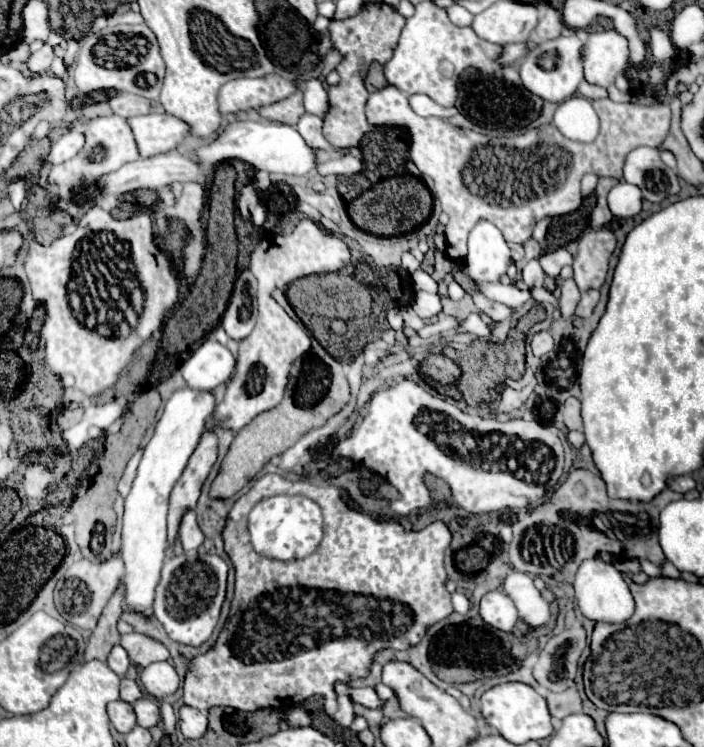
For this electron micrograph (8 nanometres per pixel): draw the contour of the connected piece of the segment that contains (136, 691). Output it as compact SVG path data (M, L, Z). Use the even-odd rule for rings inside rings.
M123 677L121 679L121 699L127 703L135 703L141 697L143 697L143 693L141 693L141 687L137 685L137 681Z

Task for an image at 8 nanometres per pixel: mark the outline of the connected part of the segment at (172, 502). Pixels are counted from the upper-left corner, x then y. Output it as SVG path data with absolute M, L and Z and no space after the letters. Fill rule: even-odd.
M205 431L201 437L201 443L191 455L181 479L177 481L169 497L169 517L167 517L167 533L171 533L167 539L169 545L177 541L183 515L197 507L201 487L215 461L217 461L217 437L215 433Z

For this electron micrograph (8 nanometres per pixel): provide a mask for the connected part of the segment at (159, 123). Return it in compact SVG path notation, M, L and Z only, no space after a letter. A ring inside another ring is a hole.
M149 113L143 117L129 117L127 121L133 127L141 157L175 151L191 131L183 119L169 113Z

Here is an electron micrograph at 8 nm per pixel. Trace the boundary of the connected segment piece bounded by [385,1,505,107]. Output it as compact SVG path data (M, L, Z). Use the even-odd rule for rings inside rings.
M423 1L415 5L415 15L407 19L397 51L393 59L385 63L385 77L389 85L401 89L407 95L423 93L429 95L441 107L453 107L459 97L459 75L473 67L485 75L501 73L505 69L499 63L503 47L489 43L473 31L473 27L457 27L449 21L447 9L435 5L433 1Z

